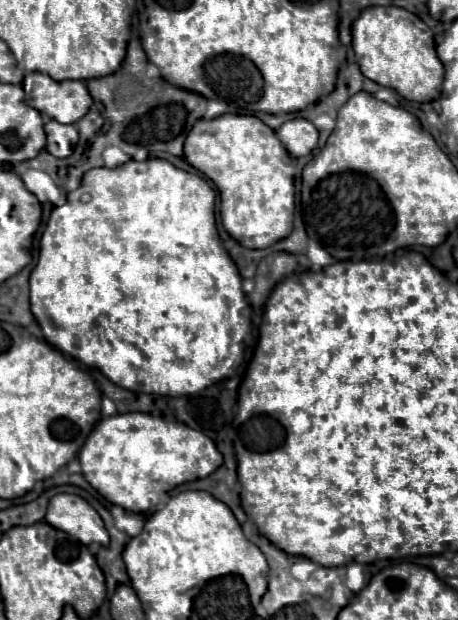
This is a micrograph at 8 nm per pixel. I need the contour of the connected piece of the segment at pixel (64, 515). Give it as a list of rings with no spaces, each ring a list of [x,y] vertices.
[[[59,493],[51,497],[45,521],[55,529],[69,533],[73,539],[81,541],[83,545],[89,545],[93,541],[101,545],[109,543],[109,535],[103,527],[101,517],[79,495]]]

